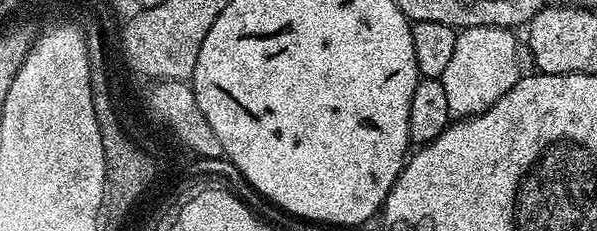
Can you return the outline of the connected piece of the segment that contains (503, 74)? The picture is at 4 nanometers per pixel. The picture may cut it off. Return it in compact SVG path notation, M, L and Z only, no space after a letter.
M464 28L458 32L456 51L440 78L448 97L451 117L479 116L516 86L520 71L518 44L514 36L515 33L508 28Z

